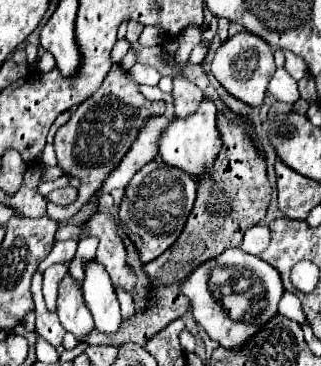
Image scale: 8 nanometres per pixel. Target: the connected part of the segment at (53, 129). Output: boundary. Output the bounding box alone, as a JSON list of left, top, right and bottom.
[46,111,71,143]

